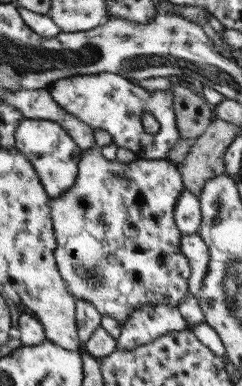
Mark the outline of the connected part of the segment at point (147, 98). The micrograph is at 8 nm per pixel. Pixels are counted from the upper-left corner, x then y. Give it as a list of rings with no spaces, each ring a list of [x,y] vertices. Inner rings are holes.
[[[111,72],[66,76],[50,83],[47,88],[58,106],[78,118],[80,122],[86,122],[92,130],[104,129],[110,133],[118,148],[132,150],[138,159],[166,159],[168,152],[178,146],[181,140],[171,89],[150,92],[126,77]],[[144,112],[150,112],[159,123],[160,129],[157,134],[149,133],[143,128],[141,115]]]

